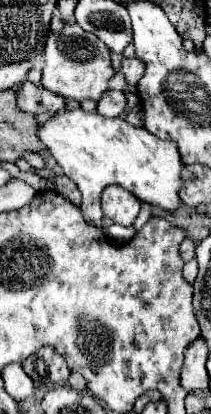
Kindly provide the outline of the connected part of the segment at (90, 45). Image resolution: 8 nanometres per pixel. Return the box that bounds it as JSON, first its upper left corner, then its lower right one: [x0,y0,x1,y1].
[42,22,114,102]

